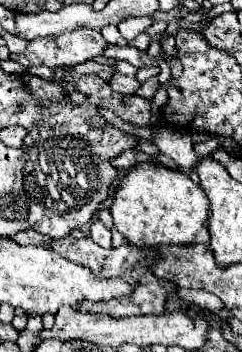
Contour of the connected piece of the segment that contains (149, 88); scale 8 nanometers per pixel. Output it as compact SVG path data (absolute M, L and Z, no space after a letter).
M151 77L149 81L145 81L145 83L141 85L141 89L137 91L137 95L139 95L139 97L143 97L143 99L147 99L147 101L151 101L151 99L153 99L153 95L155 95L155 91L157 91L157 87L159 87L157 77Z

